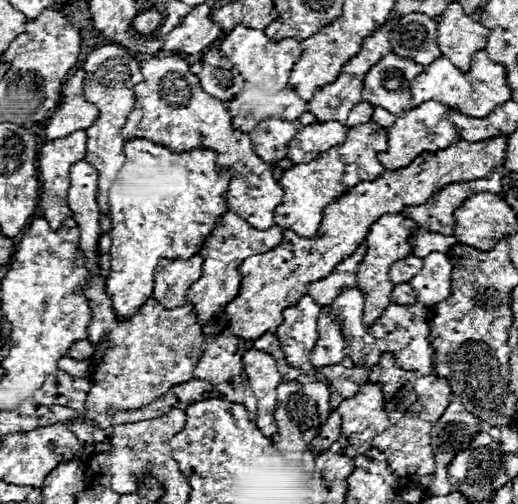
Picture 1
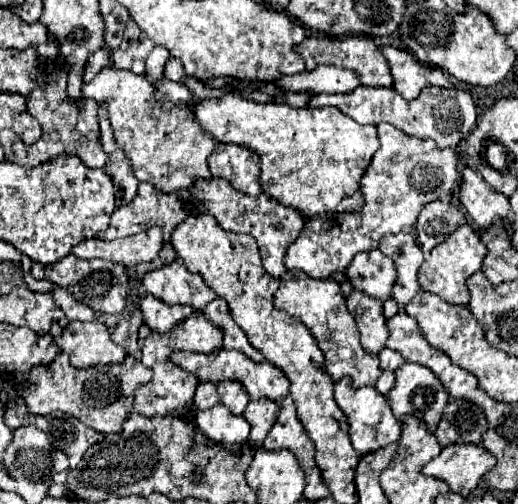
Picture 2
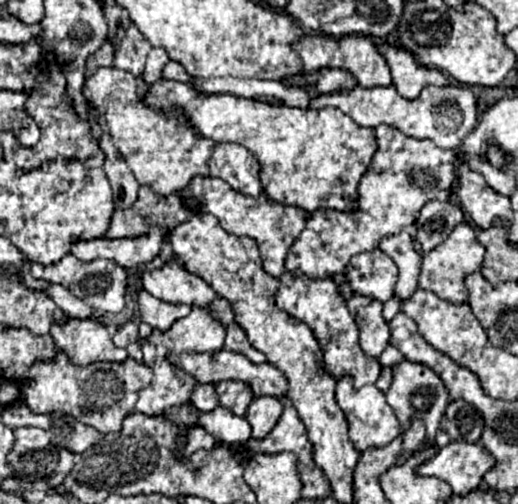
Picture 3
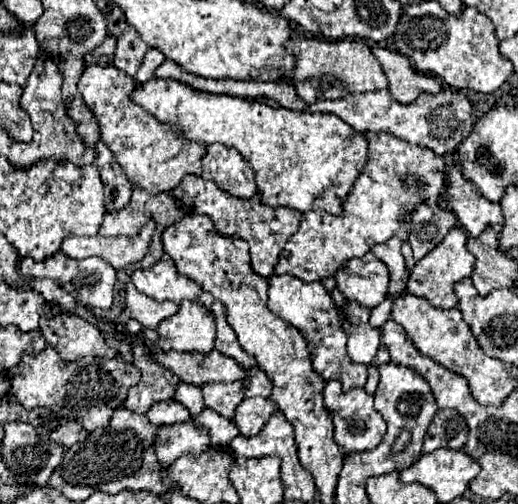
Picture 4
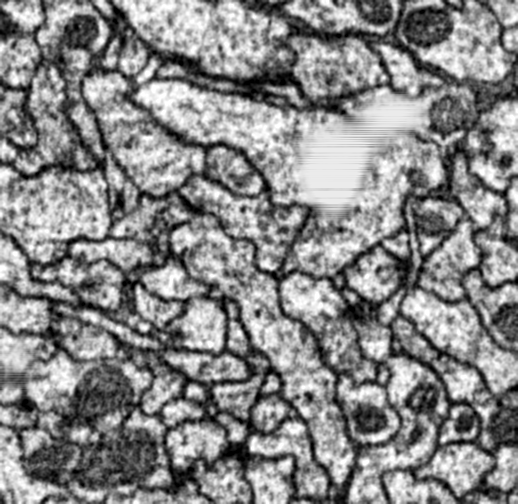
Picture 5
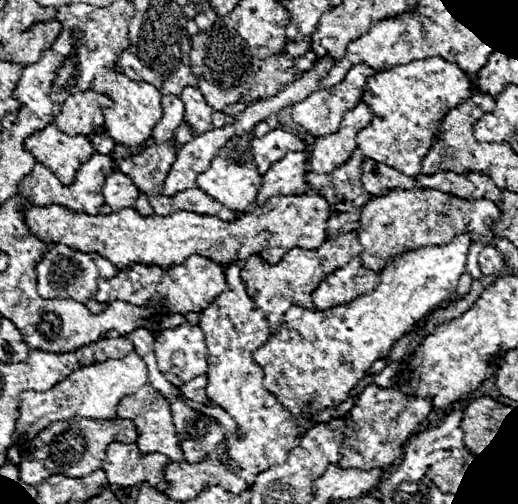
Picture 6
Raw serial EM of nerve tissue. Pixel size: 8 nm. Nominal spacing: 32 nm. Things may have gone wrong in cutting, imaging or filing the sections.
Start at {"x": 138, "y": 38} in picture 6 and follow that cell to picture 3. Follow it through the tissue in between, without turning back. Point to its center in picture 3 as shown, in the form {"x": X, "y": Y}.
{"x": 142, "y": 460}

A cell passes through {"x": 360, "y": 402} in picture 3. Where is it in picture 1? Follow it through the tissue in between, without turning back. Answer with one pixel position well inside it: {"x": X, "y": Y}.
{"x": 428, "y": 127}

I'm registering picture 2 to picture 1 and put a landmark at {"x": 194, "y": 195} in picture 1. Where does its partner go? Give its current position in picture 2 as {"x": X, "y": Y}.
{"x": 320, "y": 191}

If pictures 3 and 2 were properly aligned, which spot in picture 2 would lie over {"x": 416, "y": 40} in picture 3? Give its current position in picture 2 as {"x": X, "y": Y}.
{"x": 416, "y": 40}

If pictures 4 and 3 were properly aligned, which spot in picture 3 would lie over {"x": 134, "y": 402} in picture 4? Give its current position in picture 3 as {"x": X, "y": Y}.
{"x": 147, "y": 404}

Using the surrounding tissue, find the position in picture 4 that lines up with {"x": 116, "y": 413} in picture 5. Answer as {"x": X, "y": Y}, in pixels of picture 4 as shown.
{"x": 103, "y": 410}

